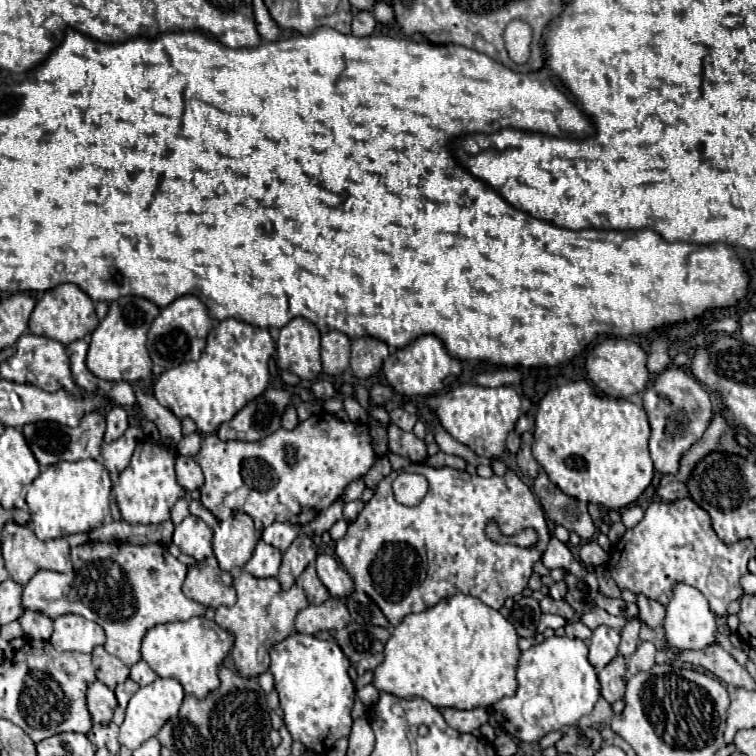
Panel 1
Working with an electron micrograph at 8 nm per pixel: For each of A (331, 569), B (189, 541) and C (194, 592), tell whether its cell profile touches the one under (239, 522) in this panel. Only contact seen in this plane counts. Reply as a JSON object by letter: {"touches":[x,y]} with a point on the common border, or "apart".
{"A":"apart","B":{"touches":[211,541]},"C":{"touches":[220,567]}}

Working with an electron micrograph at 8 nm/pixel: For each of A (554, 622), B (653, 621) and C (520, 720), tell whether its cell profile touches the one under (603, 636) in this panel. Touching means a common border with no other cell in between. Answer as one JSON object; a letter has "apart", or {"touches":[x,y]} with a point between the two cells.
{"A":"apart","B":"apart","C":{"touches":[588,658]}}

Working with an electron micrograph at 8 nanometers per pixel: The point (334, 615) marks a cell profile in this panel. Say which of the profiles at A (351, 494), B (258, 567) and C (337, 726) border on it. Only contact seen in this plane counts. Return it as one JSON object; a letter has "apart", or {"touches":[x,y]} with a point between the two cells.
{"A":"apart","B":"apart","C":{"touches":[304,633]}}

